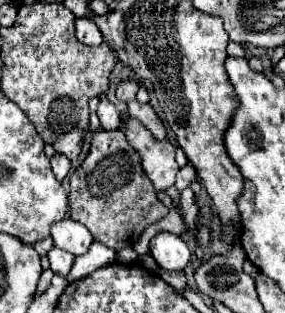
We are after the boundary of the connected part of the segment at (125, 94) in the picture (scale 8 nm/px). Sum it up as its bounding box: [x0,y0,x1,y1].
[116,81,138,103]

